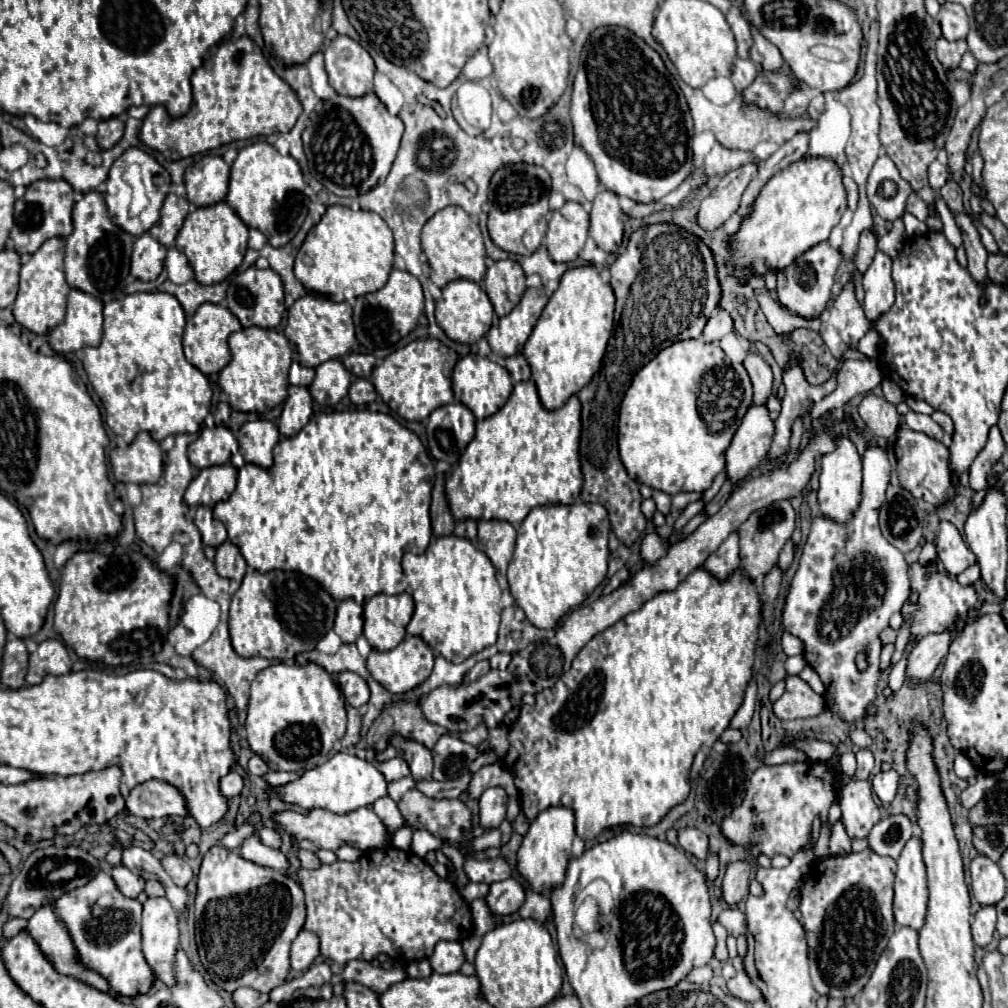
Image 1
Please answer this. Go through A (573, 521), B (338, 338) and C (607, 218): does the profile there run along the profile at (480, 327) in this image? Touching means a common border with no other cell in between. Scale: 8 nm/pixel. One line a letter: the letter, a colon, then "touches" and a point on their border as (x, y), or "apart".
A: apart
B: apart
C: apart

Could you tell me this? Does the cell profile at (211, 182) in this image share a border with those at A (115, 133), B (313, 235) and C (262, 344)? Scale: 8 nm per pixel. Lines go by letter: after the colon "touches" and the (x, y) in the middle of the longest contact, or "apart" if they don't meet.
A: apart
B: apart
C: apart

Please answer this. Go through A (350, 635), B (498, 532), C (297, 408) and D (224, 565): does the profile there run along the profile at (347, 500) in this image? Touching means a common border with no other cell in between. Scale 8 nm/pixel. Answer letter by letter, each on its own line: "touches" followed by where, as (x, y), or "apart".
A: touches (351, 598)
B: apart
C: touches (299, 431)
D: touches (240, 551)

